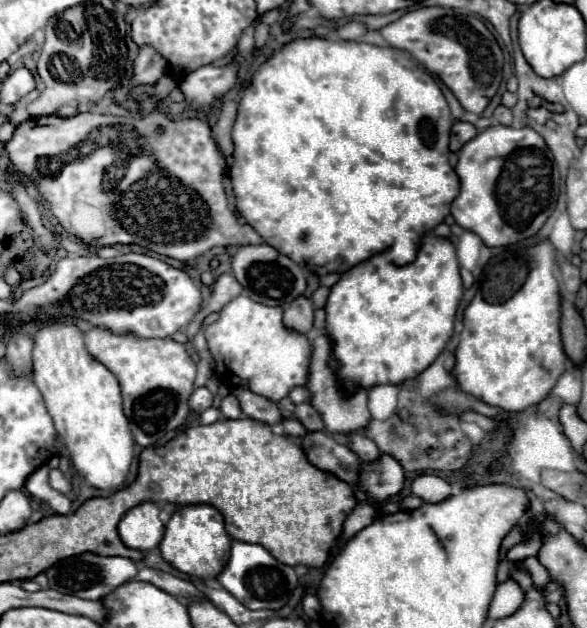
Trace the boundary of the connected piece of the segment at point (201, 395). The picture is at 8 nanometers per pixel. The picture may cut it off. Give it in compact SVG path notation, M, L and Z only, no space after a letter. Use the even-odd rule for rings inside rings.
M199 387L199 389L195 389L193 395L189 397L189 407L191 407L191 411L195 411L195 413L203 413L205 409L209 409L209 407L213 405L213 401L215 401L215 395L213 395L209 389Z

